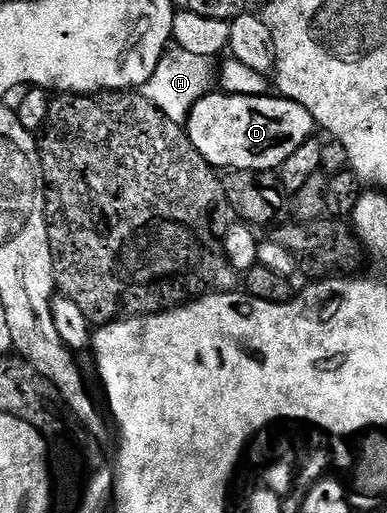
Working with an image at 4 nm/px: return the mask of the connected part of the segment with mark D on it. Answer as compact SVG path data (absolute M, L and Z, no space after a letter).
M209 92L191 108L184 132L196 152L212 168L277 171L309 138L315 137L314 118L299 102L281 96L240 96Z

